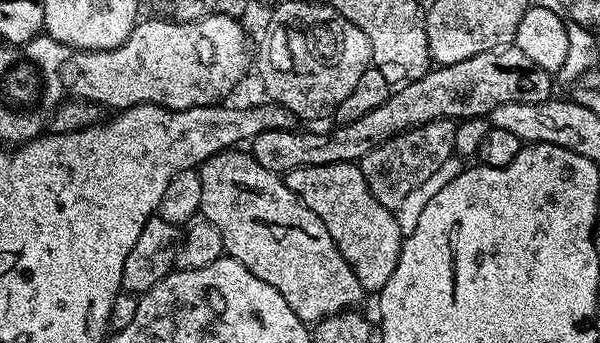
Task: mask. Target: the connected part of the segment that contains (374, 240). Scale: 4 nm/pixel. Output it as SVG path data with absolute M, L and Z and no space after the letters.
M357 163L300 166L285 173L284 179L288 190L292 190L292 194L296 194L296 198L324 222L328 234L332 234L332 242L336 242L348 266L352 266L363 293L381 293L388 278L392 278L392 270L396 270L404 233L398 225L397 215L376 202L368 190L361 167Z

